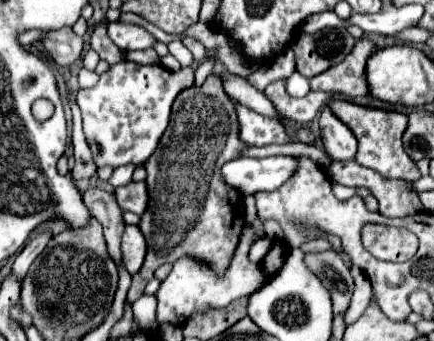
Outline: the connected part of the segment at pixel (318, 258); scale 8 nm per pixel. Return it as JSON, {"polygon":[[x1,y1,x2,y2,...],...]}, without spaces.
{"polygon":[[334,251,306,253,304,261,310,267,310,271,318,273,318,277,322,279,322,285,330,291,332,303,334,303,334,315,344,313,350,305,354,281,348,267,340,259,340,255]]}

